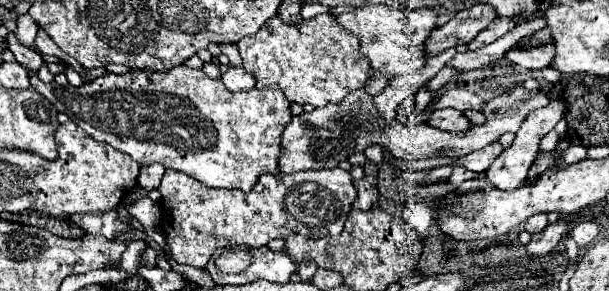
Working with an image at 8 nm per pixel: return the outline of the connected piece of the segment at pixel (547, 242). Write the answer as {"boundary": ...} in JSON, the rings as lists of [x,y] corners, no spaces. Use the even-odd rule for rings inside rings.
{"boundary":[[[559,218],[555,224],[547,224],[547,228],[541,234],[535,234],[531,238],[531,242],[527,244],[527,252],[537,256],[553,252],[555,246],[561,242],[563,234],[567,232],[567,226],[569,226],[567,218]]]}

